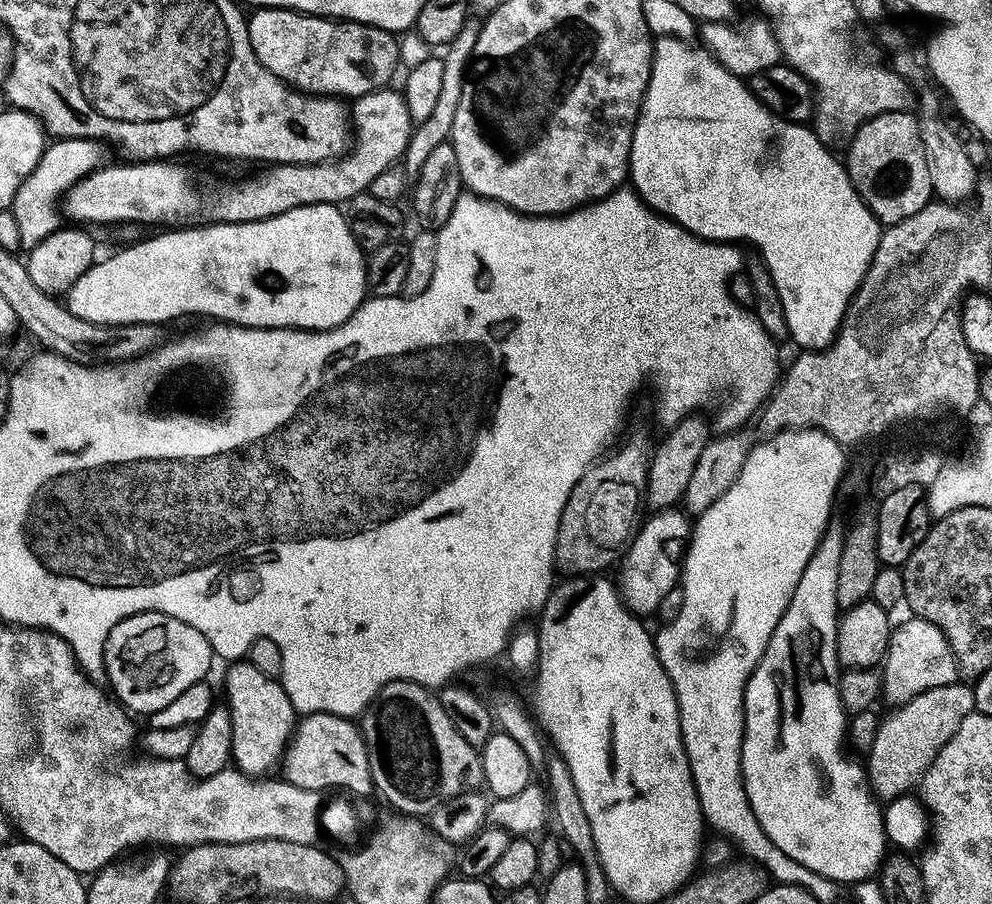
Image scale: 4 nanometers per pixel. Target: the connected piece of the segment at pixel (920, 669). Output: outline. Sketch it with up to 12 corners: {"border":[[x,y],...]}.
{"border":[[895,625],[882,665],[882,700],[910,702],[961,679],[938,626]]}

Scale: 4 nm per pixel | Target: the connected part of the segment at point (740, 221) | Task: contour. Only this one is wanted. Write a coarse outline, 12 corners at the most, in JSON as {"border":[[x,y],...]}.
{"border":[[657,35],[631,187],[836,339],[882,225],[811,127]]}

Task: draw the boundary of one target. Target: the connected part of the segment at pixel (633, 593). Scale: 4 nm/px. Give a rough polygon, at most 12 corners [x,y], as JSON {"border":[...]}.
{"border":[[662,508],[618,564],[618,591],[641,618],[681,583],[689,517]]}

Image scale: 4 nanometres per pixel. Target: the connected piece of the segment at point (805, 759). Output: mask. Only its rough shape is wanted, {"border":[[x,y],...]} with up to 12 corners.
{"border":[[829,523],[744,691],[770,842],[855,886],[881,805],[844,753],[845,525]]}

